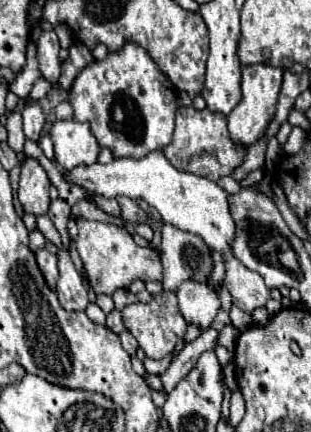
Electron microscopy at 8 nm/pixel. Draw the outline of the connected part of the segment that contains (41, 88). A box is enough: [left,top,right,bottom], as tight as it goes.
[28,78,52,101]

